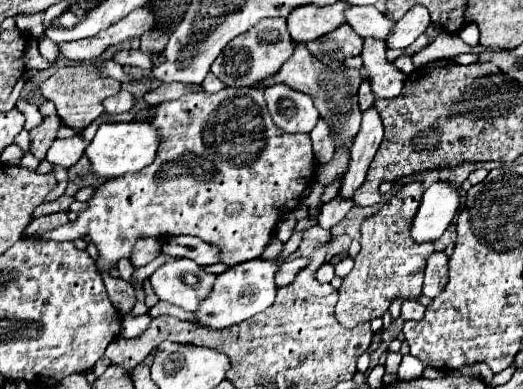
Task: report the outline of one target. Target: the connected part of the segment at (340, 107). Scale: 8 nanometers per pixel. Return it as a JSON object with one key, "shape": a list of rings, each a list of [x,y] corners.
{"shape":[[[303,43],[295,45],[295,53],[283,63],[283,67],[279,69],[279,73],[275,73],[271,79],[263,81],[263,85],[273,85],[273,83],[285,83],[291,89],[297,89],[301,93],[309,93],[315,101],[315,107],[319,109],[319,115],[323,121],[327,121],[333,129],[331,129],[331,137],[335,141],[335,151],[343,149],[345,145],[349,145],[353,141],[353,137],[359,131],[361,125],[361,109],[357,103],[357,89],[359,83],[365,77],[357,71],[357,69],[347,69],[341,63],[321,63],[315,57],[311,57],[311,53],[307,51],[307,47]]]}

